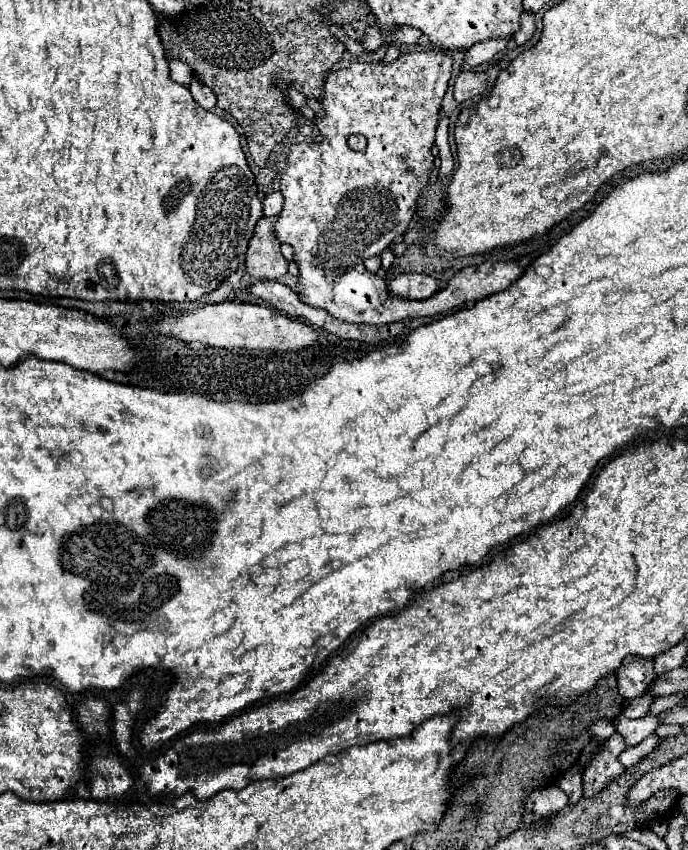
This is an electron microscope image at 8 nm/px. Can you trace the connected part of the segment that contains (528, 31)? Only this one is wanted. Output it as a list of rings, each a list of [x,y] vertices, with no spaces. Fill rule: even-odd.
[[[523,14],[521,16],[521,28],[519,32],[513,36],[513,40],[517,44],[525,44],[527,40],[531,40],[531,36],[535,34],[535,16],[533,14]]]

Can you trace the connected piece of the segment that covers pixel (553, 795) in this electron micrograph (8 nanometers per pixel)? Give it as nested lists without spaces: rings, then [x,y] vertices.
[[[549,786],[543,790],[535,790],[531,792],[531,796],[527,798],[527,810],[537,812],[535,822],[539,822],[545,816],[553,816],[555,812],[559,812],[569,803],[567,795],[558,786]]]

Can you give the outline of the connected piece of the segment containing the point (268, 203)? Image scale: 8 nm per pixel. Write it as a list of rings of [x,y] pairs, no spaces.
[[[273,192],[267,196],[267,200],[263,200],[263,216],[277,216],[281,208],[283,208],[281,192]]]

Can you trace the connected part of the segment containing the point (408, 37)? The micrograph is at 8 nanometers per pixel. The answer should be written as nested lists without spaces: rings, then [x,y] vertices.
[[[399,26],[399,28],[395,28],[395,38],[405,44],[417,44],[421,38],[421,32],[411,26]]]

